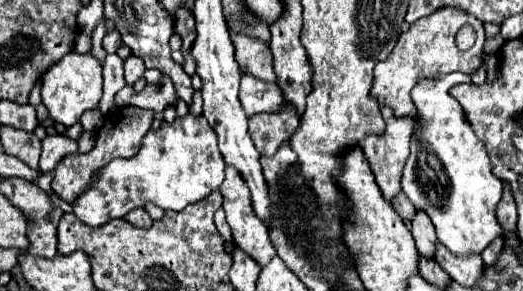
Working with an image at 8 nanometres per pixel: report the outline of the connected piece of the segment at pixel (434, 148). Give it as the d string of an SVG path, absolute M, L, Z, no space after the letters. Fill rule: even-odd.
M449 73L441 79L427 77L421 79L413 91L413 103L417 107L417 127L411 135L411 153L407 159L407 165L403 169L403 193L411 199L411 203L417 209L423 209L437 231L437 239L451 249L457 255L467 253L481 253L495 237L501 235L501 225L495 221L495 207L503 193L503 183L493 175L491 161L487 155L485 145L475 137L469 121L465 119L465 113L461 105L449 95L449 89L457 83L469 83L469 75L465 73Z

